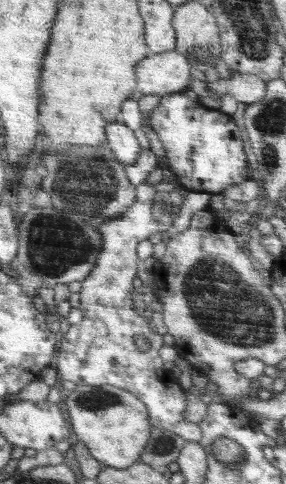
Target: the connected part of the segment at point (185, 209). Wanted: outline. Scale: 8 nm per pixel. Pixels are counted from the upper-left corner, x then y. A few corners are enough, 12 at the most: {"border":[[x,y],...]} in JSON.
{"border":[[189,192],[166,240],[187,231],[193,218],[209,207],[213,194]]}

